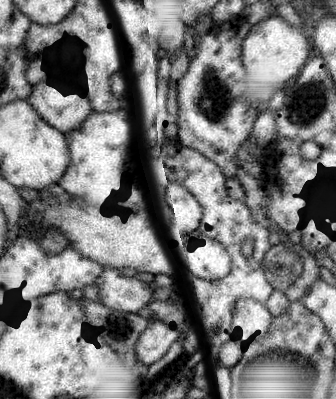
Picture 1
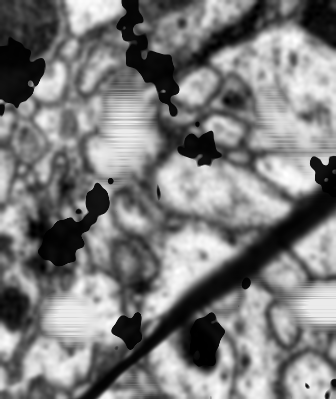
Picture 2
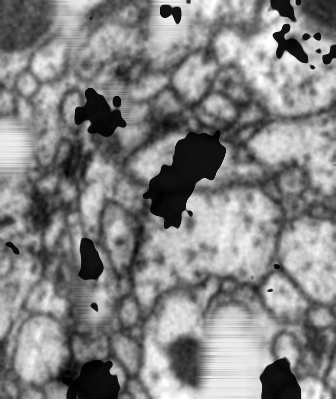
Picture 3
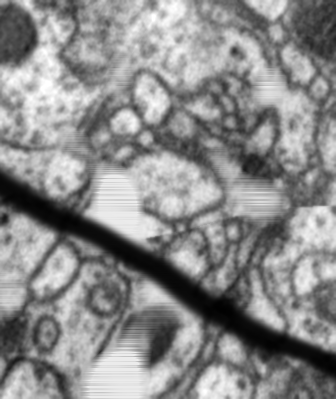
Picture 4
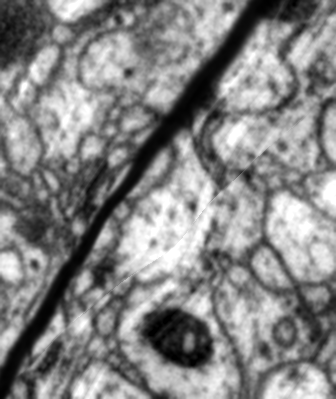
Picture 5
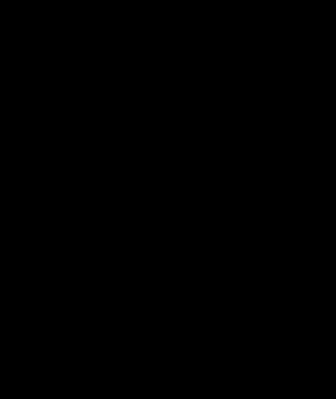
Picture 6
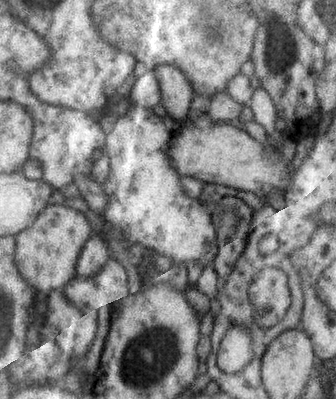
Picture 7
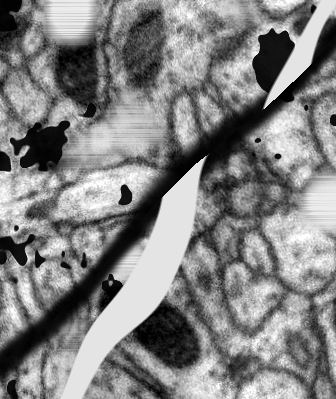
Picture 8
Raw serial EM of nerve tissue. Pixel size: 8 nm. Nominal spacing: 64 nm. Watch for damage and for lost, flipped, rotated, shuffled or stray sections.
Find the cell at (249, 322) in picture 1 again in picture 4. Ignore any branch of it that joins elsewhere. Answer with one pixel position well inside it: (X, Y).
(299, 72)

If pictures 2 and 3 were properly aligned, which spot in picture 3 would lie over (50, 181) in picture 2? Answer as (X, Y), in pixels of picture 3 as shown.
(53, 164)

